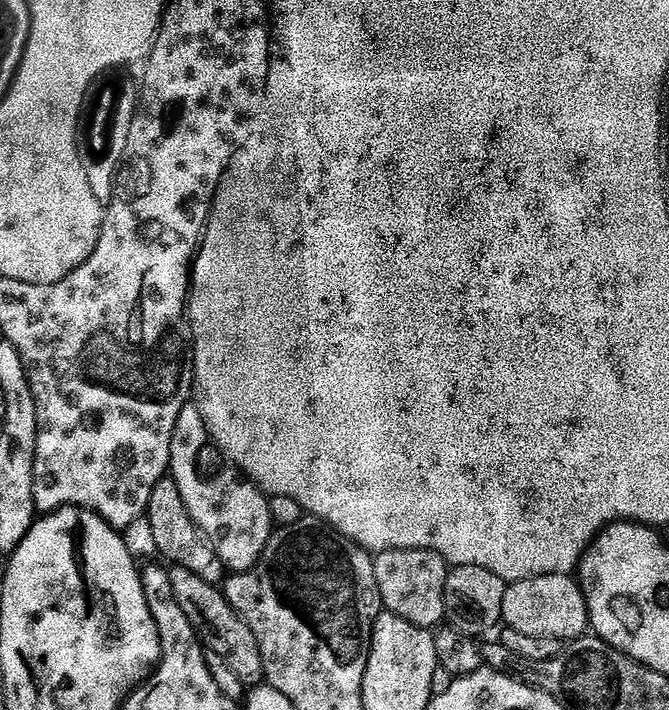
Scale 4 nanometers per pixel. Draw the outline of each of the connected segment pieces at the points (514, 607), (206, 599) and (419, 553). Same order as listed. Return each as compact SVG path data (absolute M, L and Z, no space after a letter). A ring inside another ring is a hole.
M568 574L517 580L504 589L503 623L523 636L552 637L571 642L572 628L576 628L576 612L580 612L580 597L583 595L579 583ZM524 608L528 608L528 612L524 612Z
M178 567L171 569L172 593L182 606L182 614L192 624L192 629L200 637L200 643L209 653L212 652L247 686L256 686L264 680L264 663L260 661L260 647L252 637L252 631L244 625L240 615L228 605L228 600L223 591L215 584L207 584L198 578L196 574L190 574L188 570Z
M395 548L389 552L375 553L373 560L376 561L372 564L372 576L376 579L380 600L387 611L414 626L429 630L435 629L435 624L444 620L444 591L450 571L448 561L429 548ZM420 572L424 575L421 584ZM423 600L428 603L425 612Z

